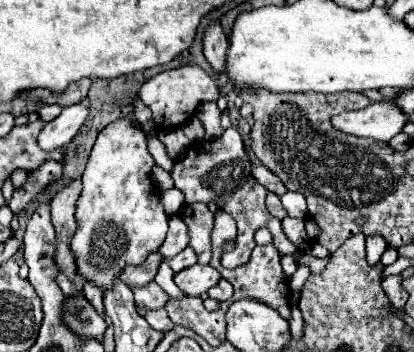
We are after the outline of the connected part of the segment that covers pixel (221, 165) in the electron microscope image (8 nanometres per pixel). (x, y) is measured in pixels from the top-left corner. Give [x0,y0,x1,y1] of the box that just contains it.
[172,128,298,268]

